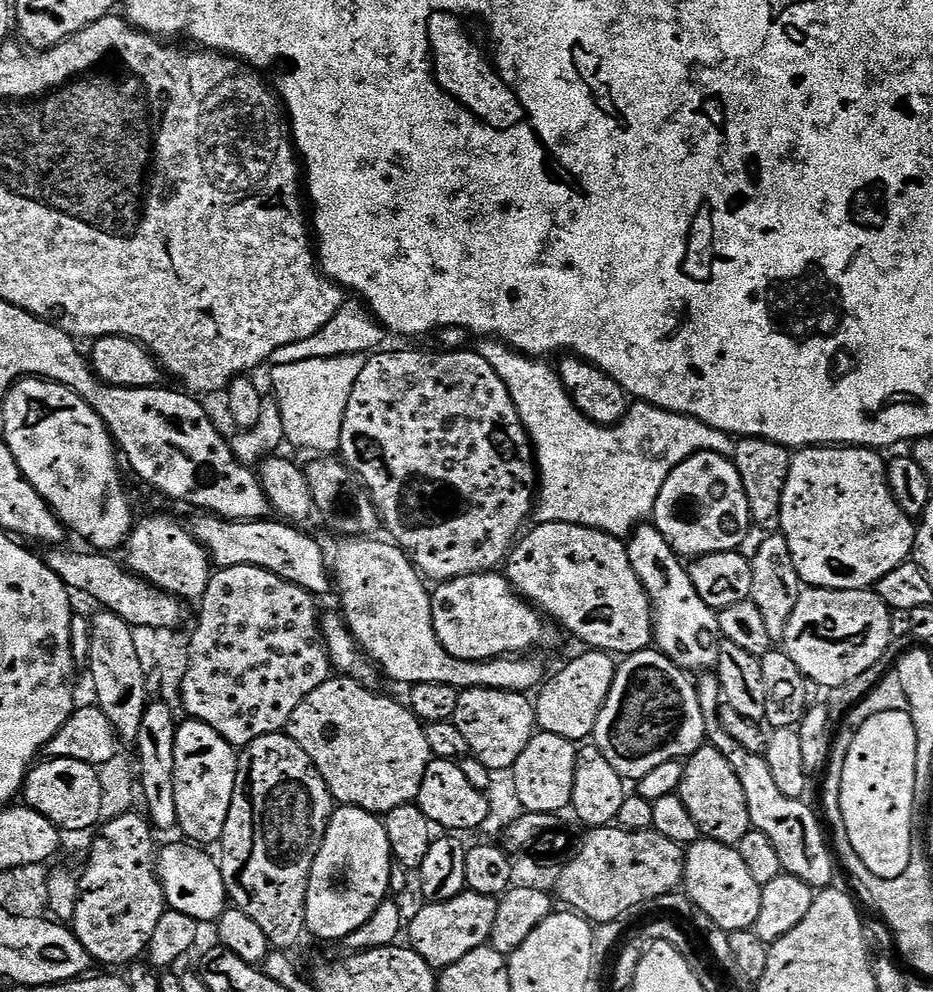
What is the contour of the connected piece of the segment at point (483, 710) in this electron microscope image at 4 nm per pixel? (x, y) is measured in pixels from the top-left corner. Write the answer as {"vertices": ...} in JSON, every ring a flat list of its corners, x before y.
{"vertices":[[470,688,461,691,458,710,451,719,466,737,468,750,482,766,492,771,513,768,526,746,538,731,536,705,527,695,518,692,499,692,489,688]]}

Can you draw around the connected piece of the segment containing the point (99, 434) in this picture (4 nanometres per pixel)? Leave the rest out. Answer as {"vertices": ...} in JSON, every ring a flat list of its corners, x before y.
{"vertices":[[43,378,17,380,2,402,4,408,4,432,2,439,8,443,22,474,47,500,52,511,59,516,65,529,77,532,96,550,116,550,132,535,132,504,124,489,124,476,120,473,122,460,104,419,84,399,65,384,56,384]]}

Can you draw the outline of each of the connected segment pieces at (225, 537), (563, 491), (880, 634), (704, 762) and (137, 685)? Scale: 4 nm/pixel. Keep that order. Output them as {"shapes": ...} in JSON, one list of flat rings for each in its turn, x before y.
{"shapes":[[[200,514,193,524,190,524,190,531,193,536,196,537,197,540,200,541,200,545,208,551,209,557,215,565,217,569,221,568,229,568,230,566,246,566,249,564,254,567,262,567,268,571,272,571,276,575,280,575,283,579,289,580,290,583,297,584,299,587,305,588,307,591,312,593,316,598,322,598,322,596,326,595,328,591,333,591,334,588,334,576,330,571,330,560,324,557,324,548,319,544,318,541,315,540,312,536,307,536,306,533,303,532,303,527,297,526,292,522,285,522,280,518,265,518,263,520,225,520,222,516,213,516,211,514]],[[484,338,479,343,480,356,486,358,490,366,494,366,510,390,512,401,516,403,534,445,538,476,542,481,538,488,538,507,534,516,541,524,581,524,611,536,631,537,647,521,644,519,647,516,649,519,655,513,658,496,662,494,666,480,678,465,699,452,717,452,731,457,736,451,736,440,729,433,709,428,695,416,667,412,665,408,656,408,653,404,643,402,633,403,627,417,618,424,595,424,586,419,576,403,568,397,564,383,553,365,551,368,543,359,526,356,503,340]],[[805,587,782,635,783,651,813,685,840,688,866,675,887,654,894,641,894,613,874,590]],[[713,746,702,747,687,757,678,794,682,802,686,802,686,810,694,814,694,822,698,822,701,833,706,834,707,839,739,846,742,838,753,831,742,782,731,763]],[[107,610,97,611,96,617,91,617,90,627,92,637,90,638,90,650,88,660,92,664,92,688,96,691,95,703,110,718,110,722,116,728,116,735,120,737,125,745,135,745,138,738,138,730,142,727,142,714,146,714,150,697,148,697,149,673,145,672,142,661,138,659,138,649,134,646,134,634,132,625,127,624,123,618,114,612]]]}

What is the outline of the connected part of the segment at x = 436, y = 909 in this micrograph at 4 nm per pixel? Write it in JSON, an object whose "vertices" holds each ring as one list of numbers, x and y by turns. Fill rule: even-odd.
{"vertices":[[465,890,460,896,437,904,428,902,410,924,411,948,437,970,448,968,458,958,466,958,470,950,485,947,491,941,499,903,495,896,483,896]]}

